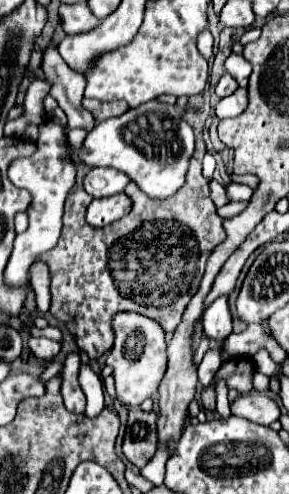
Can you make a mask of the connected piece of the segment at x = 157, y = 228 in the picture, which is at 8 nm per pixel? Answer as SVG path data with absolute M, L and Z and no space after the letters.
M194 157L190 159L188 182L180 192L176 192L176 196L168 200L148 200L144 198L144 192L138 192L136 184L132 182L128 184L126 194L134 202L132 212L110 226L92 228L85 220L92 196L84 189L70 192L66 198L64 228L58 244L36 258L36 262L44 262L50 270L50 314L64 322L64 326L76 336L78 348L82 348L92 360L100 358L112 348L112 316L118 312L138 312L148 316L156 320L166 334L172 334L182 320L188 300L196 294L200 276L204 274L204 264L212 254L212 248L216 248L226 238L222 218L216 214L216 206L210 198L210 178L202 174L202 165Z

